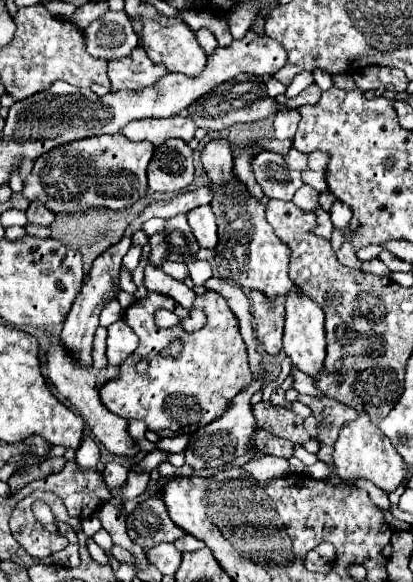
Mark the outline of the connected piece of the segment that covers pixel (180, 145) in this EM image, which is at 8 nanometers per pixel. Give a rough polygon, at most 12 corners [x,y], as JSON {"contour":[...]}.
{"contour":[[183,139],[155,147],[149,189],[173,193],[191,185],[193,151]]}

